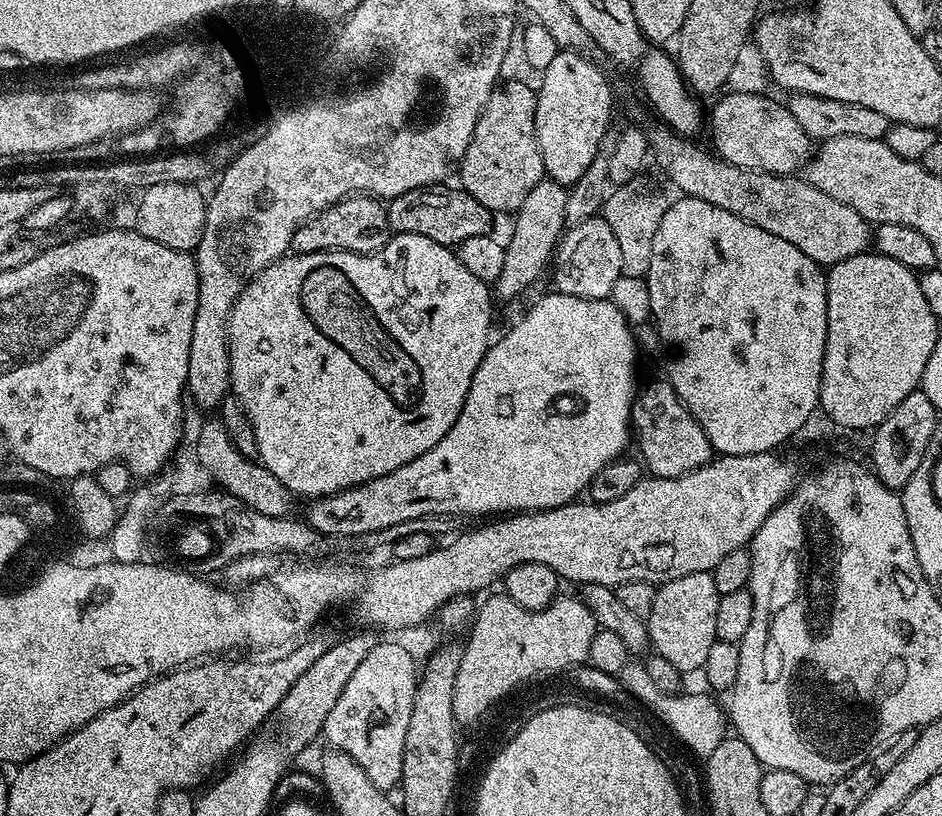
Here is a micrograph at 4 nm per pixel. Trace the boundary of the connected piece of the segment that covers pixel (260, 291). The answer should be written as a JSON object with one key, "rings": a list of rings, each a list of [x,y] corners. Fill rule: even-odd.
{"rings":[[[397,232],[379,252],[371,254],[339,250],[301,252],[299,254],[285,254],[270,266],[266,266],[257,276],[253,276],[251,282],[242,290],[242,294],[234,302],[232,313],[228,319],[228,353],[230,354],[230,378],[232,379],[230,392],[240,401],[244,413],[250,418],[250,422],[254,426],[254,438],[258,442],[259,463],[263,464],[266,470],[270,470],[270,474],[274,474],[274,478],[278,478],[282,482],[282,486],[286,486],[297,497],[319,498],[335,492],[345,492],[348,488],[365,484],[366,481],[378,478],[382,474],[390,474],[394,470],[398,470],[398,466],[406,466],[406,462],[414,462],[414,458],[418,458],[418,454],[426,454],[426,450],[430,450],[448,433],[450,426],[454,426],[454,422],[464,405],[466,394],[470,390],[470,382],[474,378],[476,368],[488,352],[490,347],[488,335],[492,332],[492,304],[494,305],[494,296],[489,285],[484,284],[478,278],[474,278],[474,274],[470,274],[470,270],[466,270],[466,266],[462,266],[459,255],[453,249],[447,244],[439,244],[430,238],[422,238],[422,234]]]}

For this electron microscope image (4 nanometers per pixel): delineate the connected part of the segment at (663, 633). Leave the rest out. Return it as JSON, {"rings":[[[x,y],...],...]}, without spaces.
{"rings":[[[699,572],[698,574],[686,574],[682,578],[674,578],[670,582],[659,585],[654,594],[654,606],[646,618],[648,626],[648,639],[655,655],[666,658],[682,674],[688,674],[695,670],[703,669],[706,662],[706,654],[710,654],[710,646],[716,641],[716,616],[718,615],[718,602],[720,601],[718,586],[714,586],[714,578],[711,572]]]}

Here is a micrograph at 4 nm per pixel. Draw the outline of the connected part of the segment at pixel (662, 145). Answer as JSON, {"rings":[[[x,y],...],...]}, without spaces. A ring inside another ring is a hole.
{"rings":[[[666,126],[649,131],[649,147],[654,160],[669,180],[685,196],[700,198],[737,214],[767,233],[783,238],[821,266],[831,266],[865,251],[872,242],[872,228],[853,207],[825,194],[806,178],[774,175],[734,166],[711,151],[706,152],[689,137]]]}

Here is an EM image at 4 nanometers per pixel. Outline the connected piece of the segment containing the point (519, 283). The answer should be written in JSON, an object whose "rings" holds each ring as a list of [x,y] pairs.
{"rings":[[[547,178],[538,182],[530,194],[526,194],[526,202],[514,214],[516,220],[512,224],[512,233],[504,244],[506,263],[502,266],[502,274],[494,281],[494,296],[497,301],[512,300],[520,296],[546,269],[553,263],[557,245],[566,231],[566,198],[568,188],[563,184]]]}

